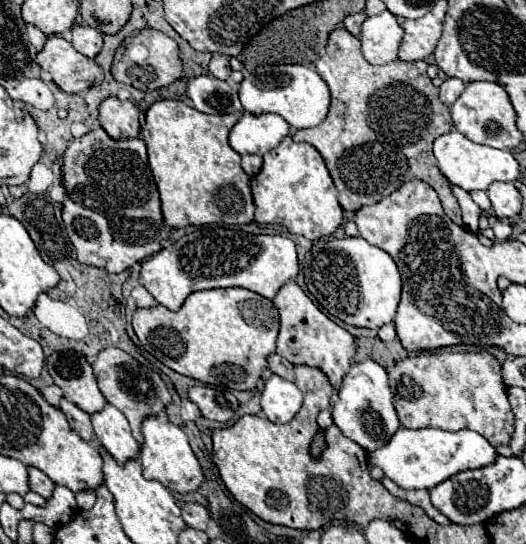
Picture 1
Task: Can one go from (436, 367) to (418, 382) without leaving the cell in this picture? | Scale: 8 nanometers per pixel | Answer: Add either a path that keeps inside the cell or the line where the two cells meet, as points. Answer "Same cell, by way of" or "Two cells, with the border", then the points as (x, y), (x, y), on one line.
Same cell, by way of (426, 377)

